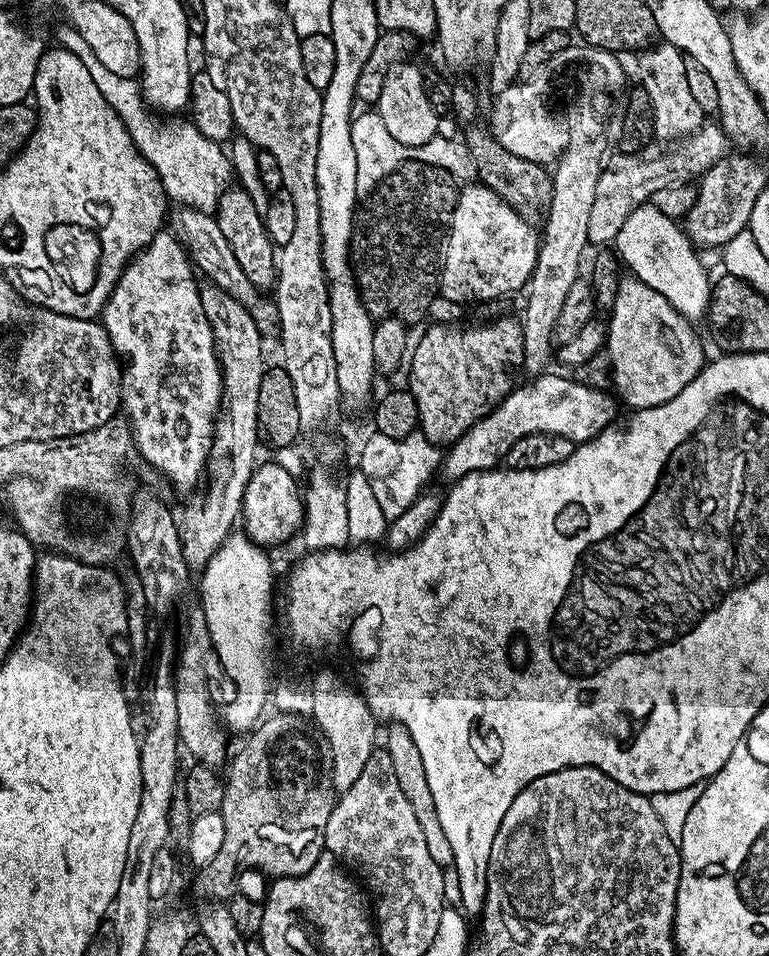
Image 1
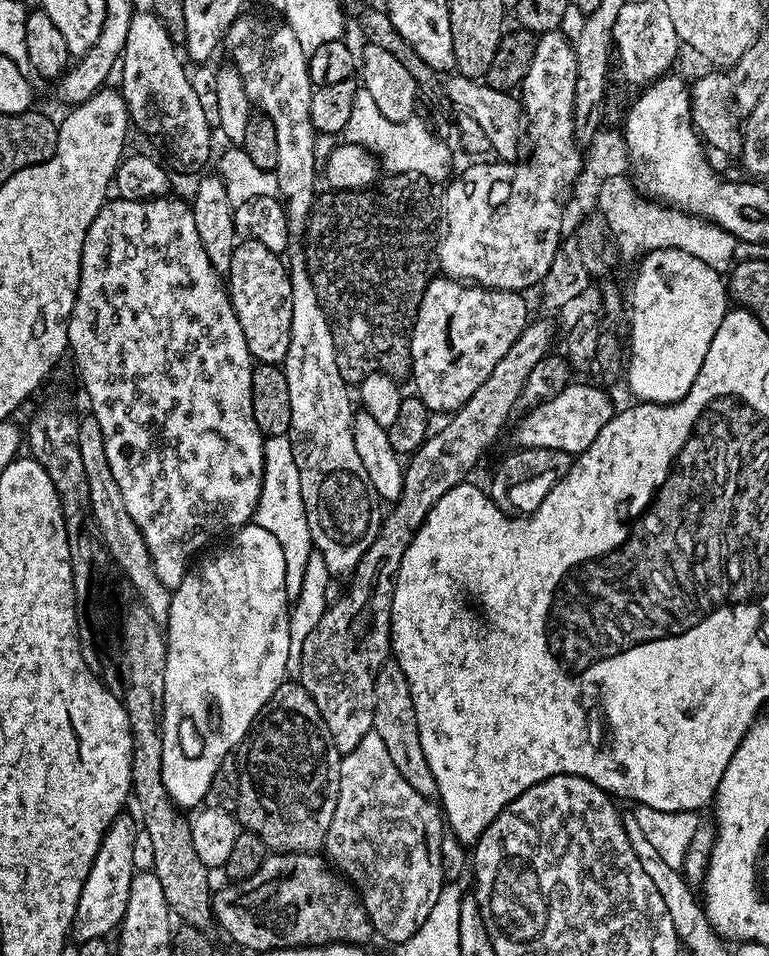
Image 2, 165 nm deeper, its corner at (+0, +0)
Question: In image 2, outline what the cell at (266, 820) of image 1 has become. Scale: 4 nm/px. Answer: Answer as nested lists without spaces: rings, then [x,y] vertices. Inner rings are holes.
[[[285,682],[280,684],[276,693],[271,696],[266,702],[266,706],[264,707],[264,709],[257,714],[256,723],[253,724],[251,732],[249,732],[242,741],[242,749],[243,748],[244,753],[239,753],[238,756],[238,759],[240,761],[240,797],[238,798],[238,806],[236,807],[234,813],[237,821],[239,821],[239,823],[243,825],[243,827],[247,829],[247,831],[258,834],[258,838],[262,838],[262,842],[264,843],[264,845],[272,852],[311,852],[313,854],[319,853],[321,849],[323,849],[324,839],[326,838],[326,834],[330,830],[330,822],[334,818],[334,806],[338,806],[338,786],[340,785],[340,758],[342,753],[339,752],[339,750],[337,750],[337,748],[334,746],[334,738],[330,734],[330,730],[326,726],[326,722],[324,721],[324,719],[322,718],[322,714],[318,710],[318,706],[314,702],[314,698],[298,682]]]

